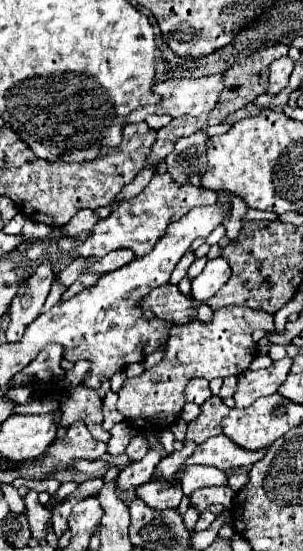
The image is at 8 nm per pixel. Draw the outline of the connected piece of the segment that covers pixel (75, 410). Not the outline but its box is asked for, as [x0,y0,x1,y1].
[60,386,110,442]

